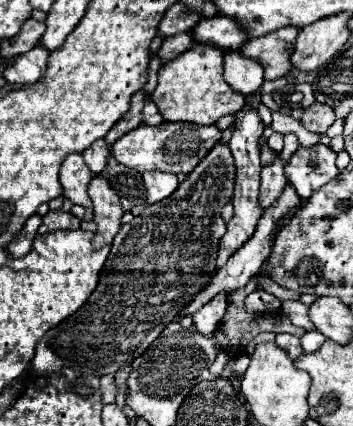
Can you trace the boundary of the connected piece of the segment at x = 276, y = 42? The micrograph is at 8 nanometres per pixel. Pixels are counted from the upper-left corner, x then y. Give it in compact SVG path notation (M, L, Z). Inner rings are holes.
M288 26L280 28L280 32L272 32L268 36L250 38L240 52L252 60L256 60L264 68L266 80L276 80L284 74L288 74L294 66L290 62L290 56L294 52L294 42L300 28Z

